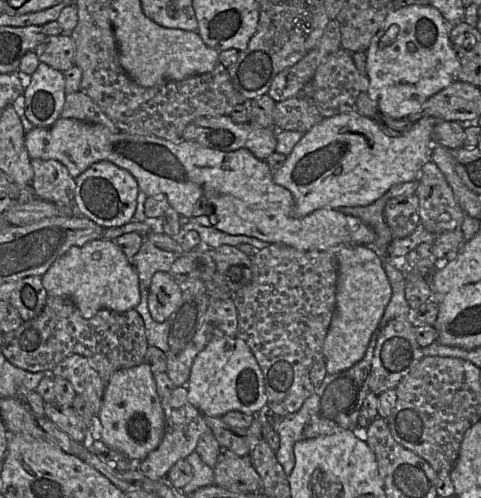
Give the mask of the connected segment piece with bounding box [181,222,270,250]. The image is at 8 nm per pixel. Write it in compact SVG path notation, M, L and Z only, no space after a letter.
M197 222L182 224L181 230L196 231L200 235L202 243L205 245L205 247L208 247L211 250L222 245L237 246L242 243L250 244L259 250L270 245L268 242L262 241L255 237L228 234L212 227L203 226Z

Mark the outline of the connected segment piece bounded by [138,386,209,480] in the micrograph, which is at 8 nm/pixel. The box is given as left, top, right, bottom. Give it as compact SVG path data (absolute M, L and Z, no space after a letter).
M175 387L168 397L160 398L164 412L165 428L159 446L150 452L145 459L138 462L138 471L152 480L166 477L170 468L179 460L195 451L203 434L209 432L202 413L188 402L188 390L185 387Z

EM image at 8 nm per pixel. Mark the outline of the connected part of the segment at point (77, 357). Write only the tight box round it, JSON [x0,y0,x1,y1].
[51,354,105,415]

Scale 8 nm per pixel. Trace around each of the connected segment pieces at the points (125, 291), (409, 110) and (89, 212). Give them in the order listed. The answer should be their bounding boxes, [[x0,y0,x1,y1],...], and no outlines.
[[42,239,140,318],[365,4,461,119],[74,160,140,228]]

